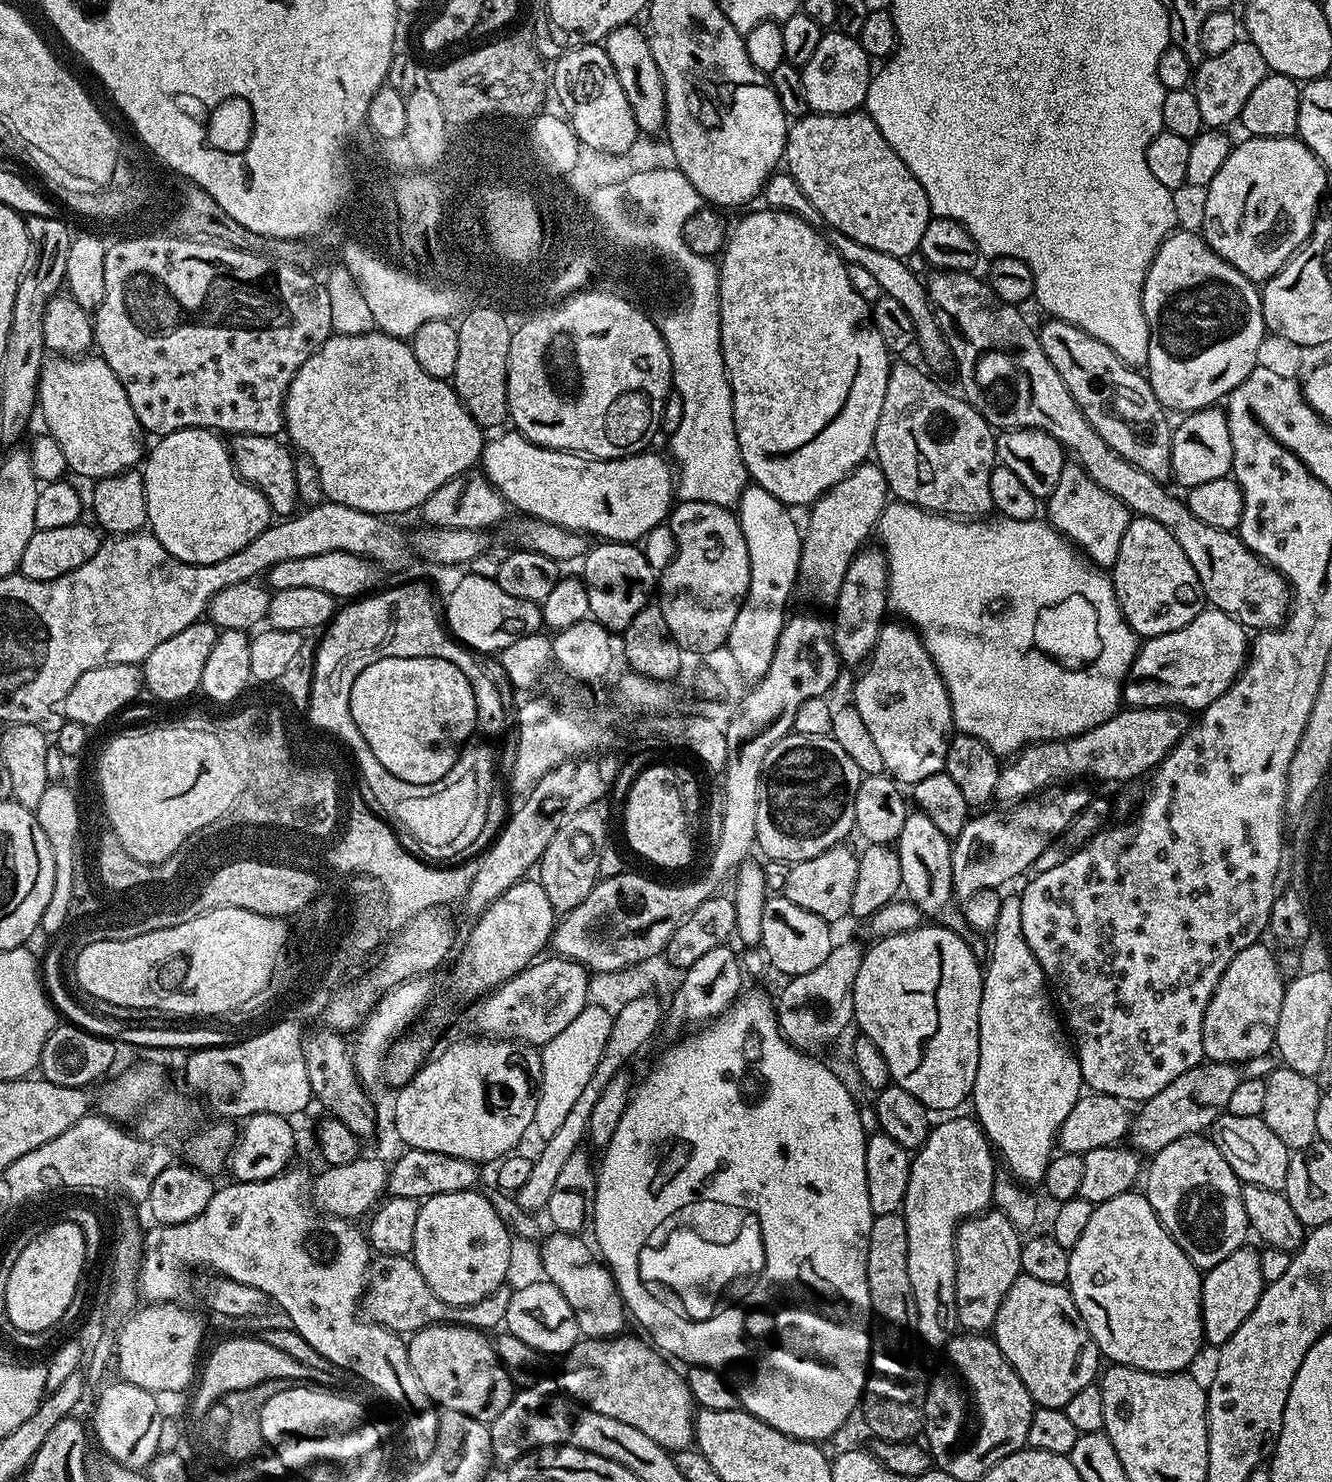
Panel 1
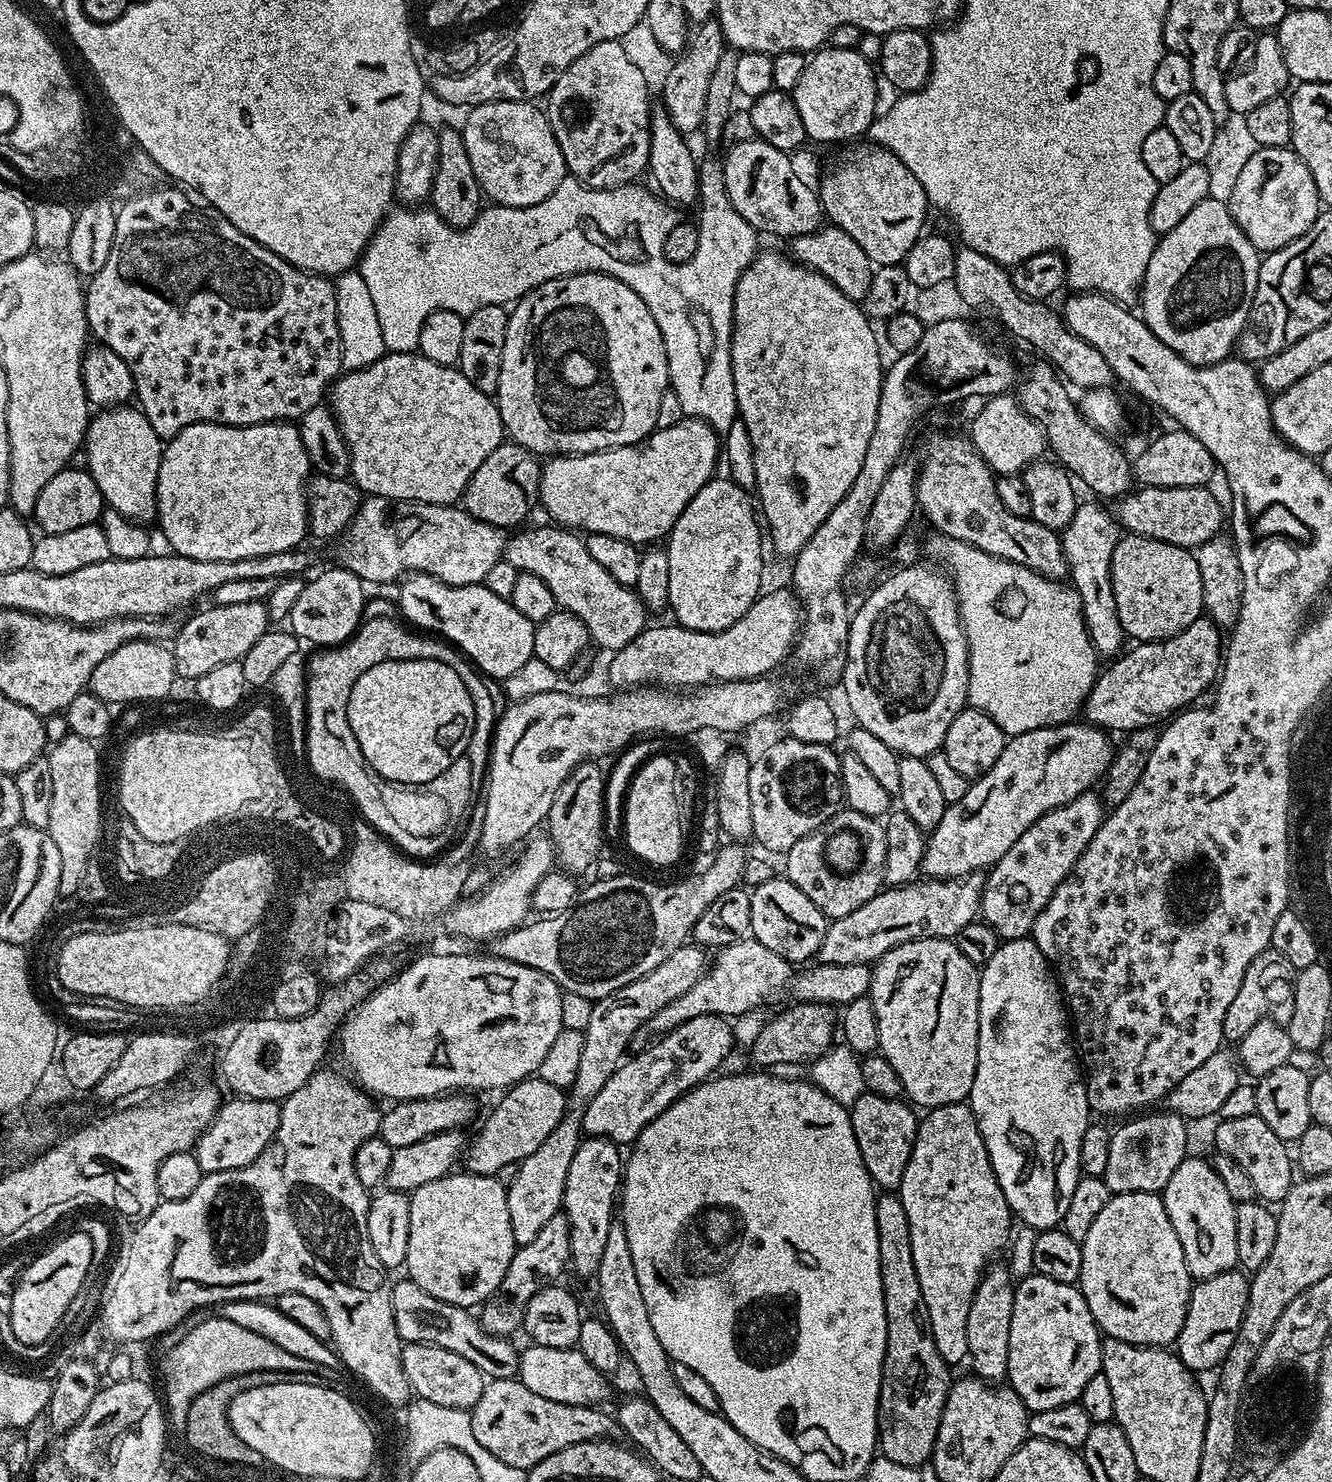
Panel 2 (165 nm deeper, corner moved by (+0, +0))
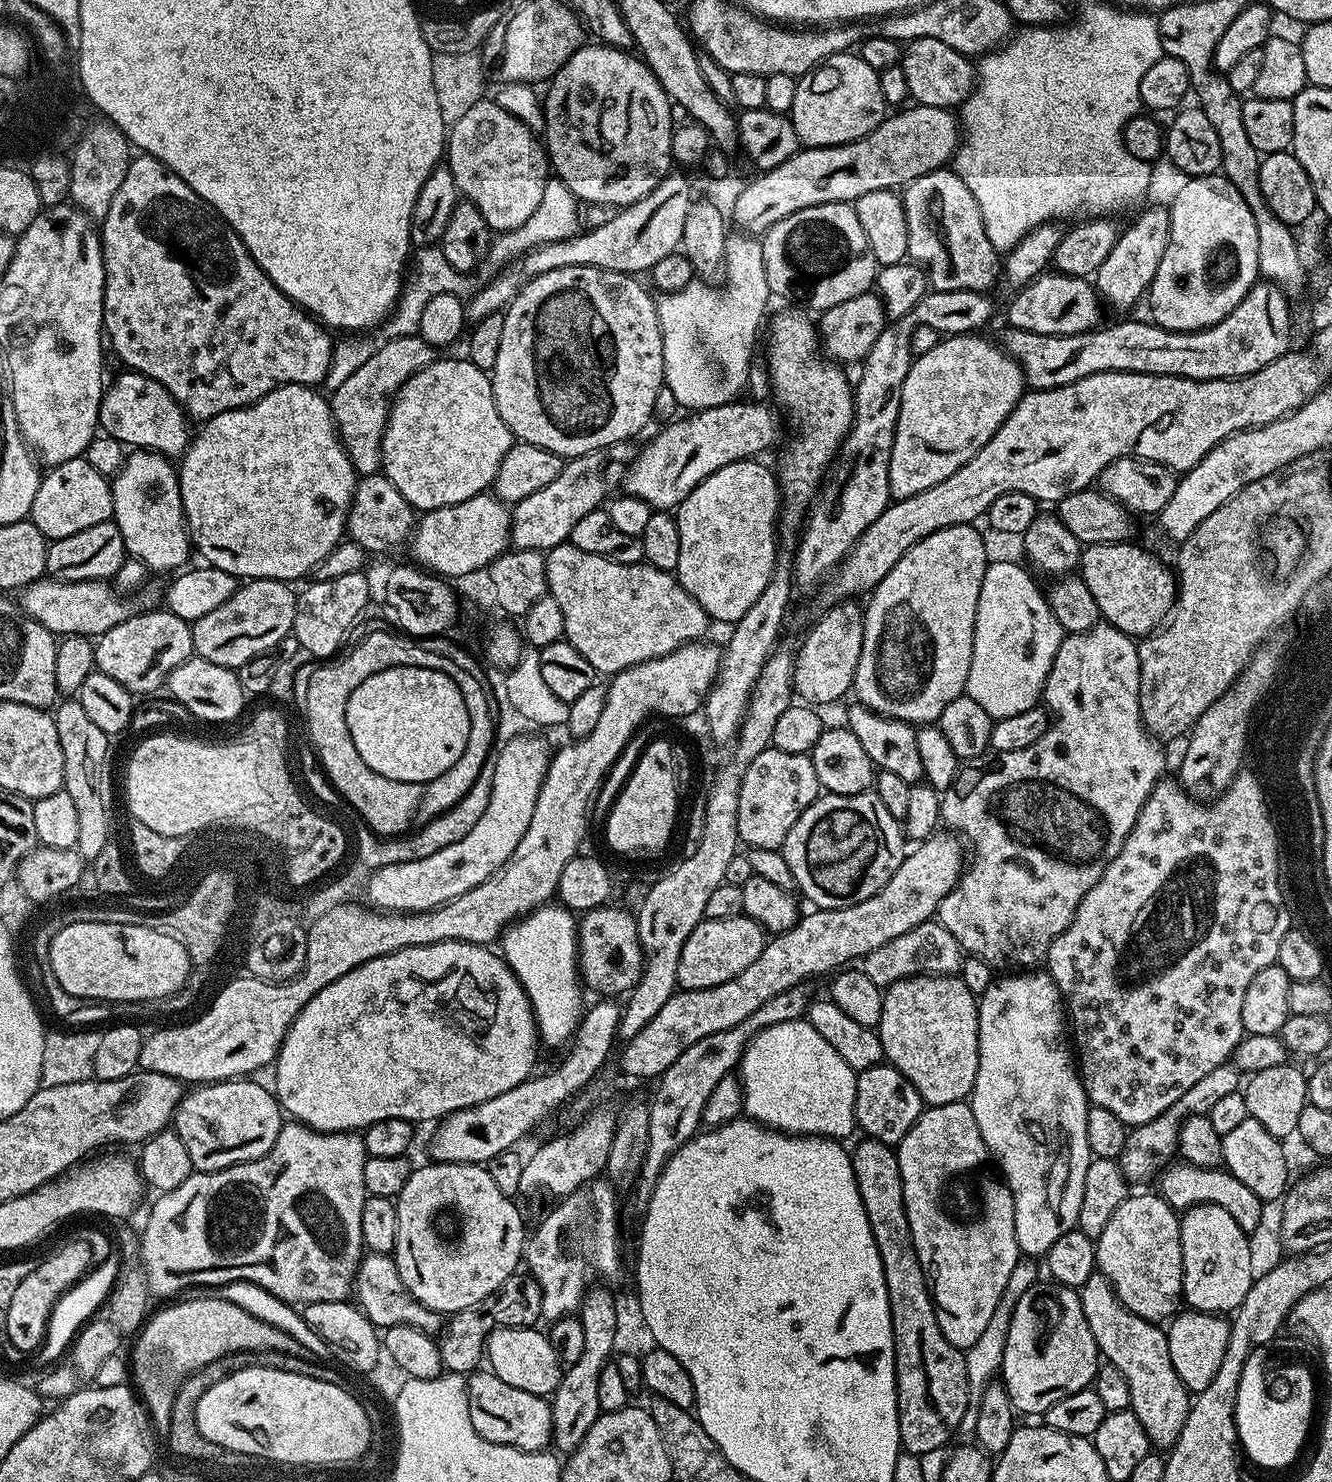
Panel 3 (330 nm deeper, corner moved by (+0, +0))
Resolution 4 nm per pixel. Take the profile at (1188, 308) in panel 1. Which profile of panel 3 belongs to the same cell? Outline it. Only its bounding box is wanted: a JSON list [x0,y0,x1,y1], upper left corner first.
[1150,174,1260,332]

